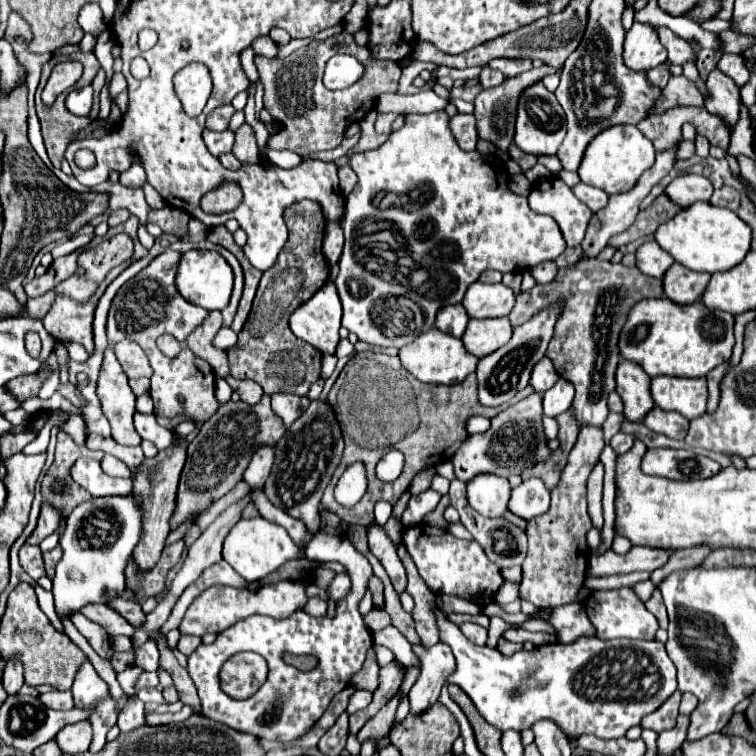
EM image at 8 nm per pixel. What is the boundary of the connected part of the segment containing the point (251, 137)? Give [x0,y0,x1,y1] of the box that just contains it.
[233,123,259,163]

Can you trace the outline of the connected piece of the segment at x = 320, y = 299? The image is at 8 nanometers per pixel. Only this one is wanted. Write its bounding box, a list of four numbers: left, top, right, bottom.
[289,283,341,355]

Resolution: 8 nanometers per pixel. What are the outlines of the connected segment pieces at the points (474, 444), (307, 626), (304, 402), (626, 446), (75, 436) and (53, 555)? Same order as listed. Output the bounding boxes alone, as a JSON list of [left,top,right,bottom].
[[453,393,553,483],[189,531,373,741],[271,393,309,427],[611,433,633,455],[57,413,87,445],[43,545,63,579]]

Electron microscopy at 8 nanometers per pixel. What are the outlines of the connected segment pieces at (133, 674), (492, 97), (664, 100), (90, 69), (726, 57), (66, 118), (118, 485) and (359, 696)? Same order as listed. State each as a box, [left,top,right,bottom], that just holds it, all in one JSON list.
[[117,667,141,697],[473,65,559,151],[653,77,703,113],[69,53,101,89],[719,53,747,87],[35,63,91,168],[71,457,133,497],[347,689,371,713]]

